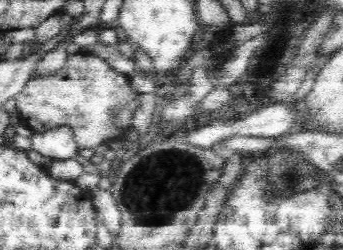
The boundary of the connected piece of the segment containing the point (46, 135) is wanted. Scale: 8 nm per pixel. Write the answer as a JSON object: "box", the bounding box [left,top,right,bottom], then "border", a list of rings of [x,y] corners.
{"box":[30,125,78,160],"border":[[[66,125],[51,128],[43,133],[34,133],[30,142],[31,149],[53,160],[71,159],[78,153],[73,132]]]}

